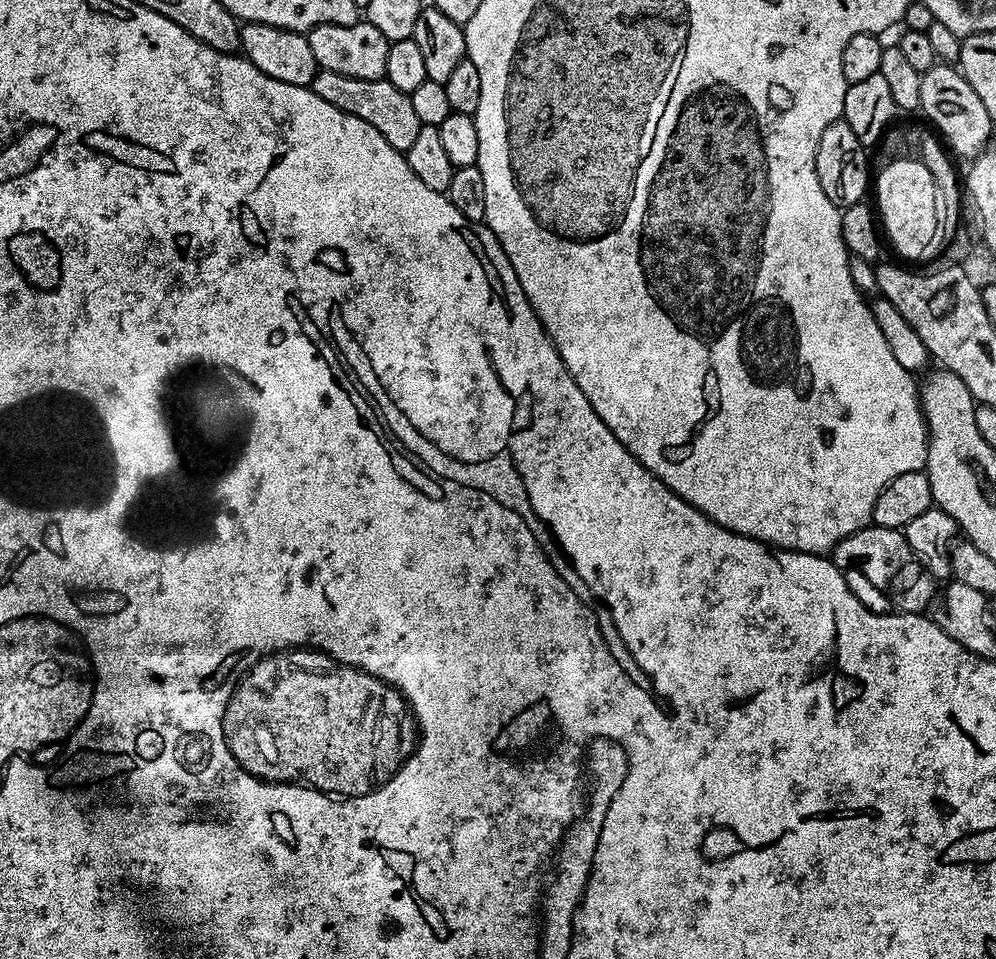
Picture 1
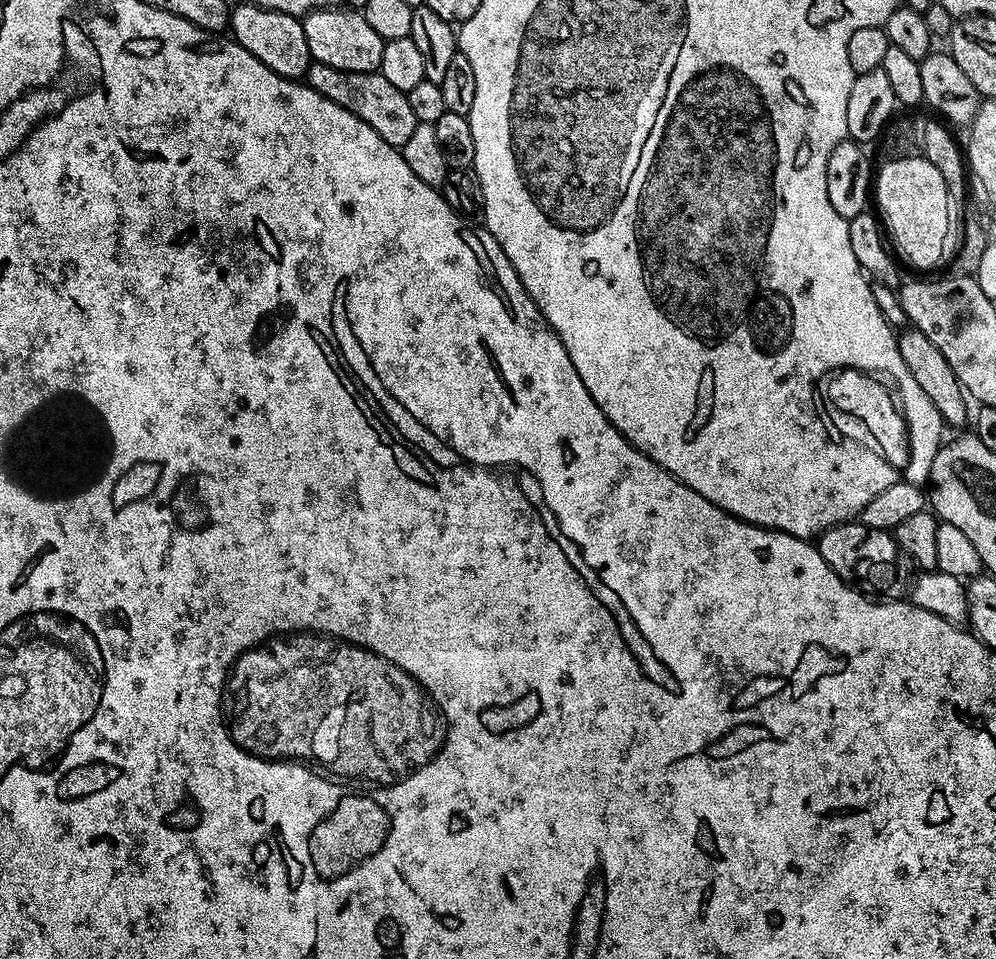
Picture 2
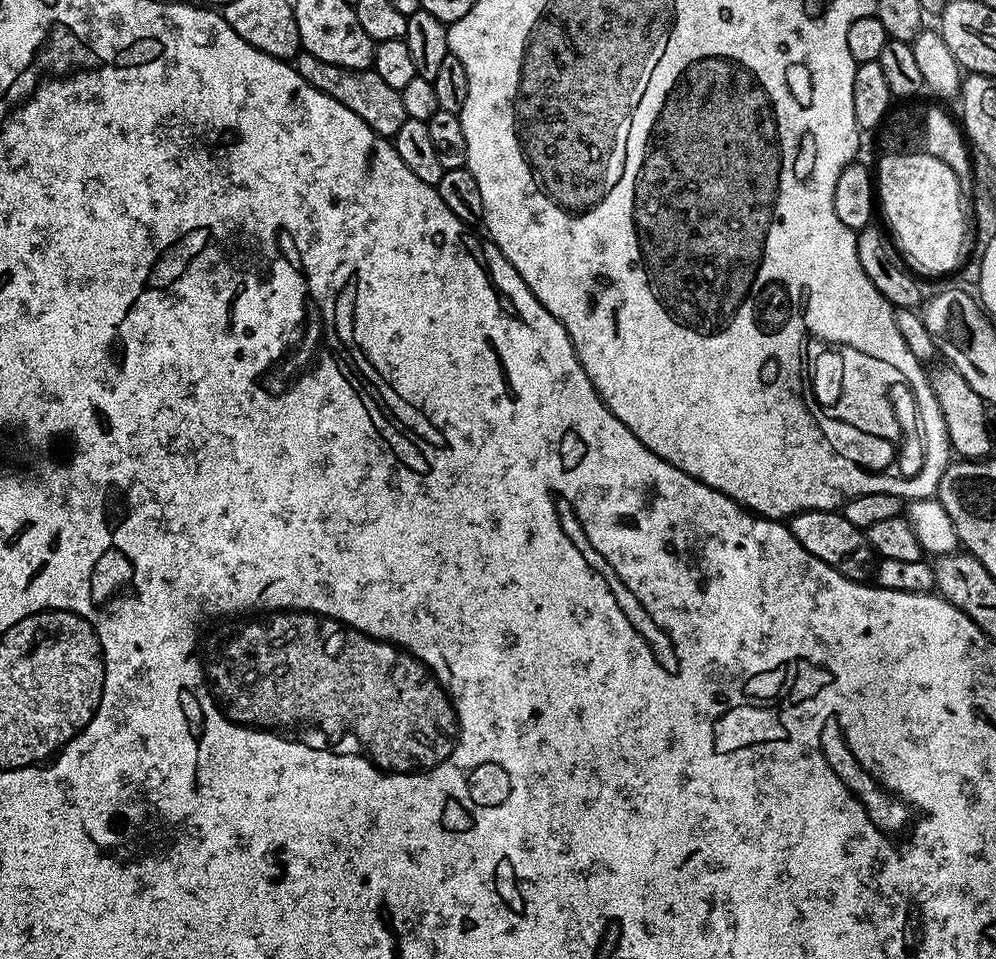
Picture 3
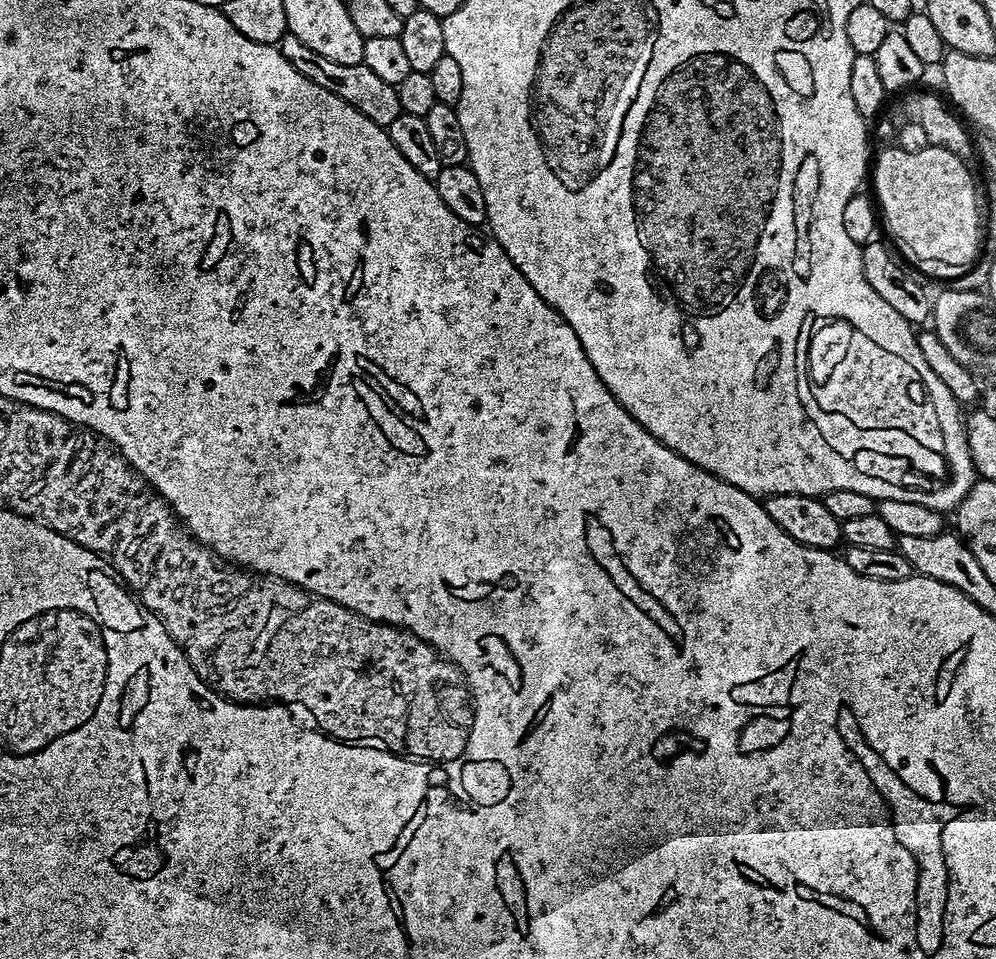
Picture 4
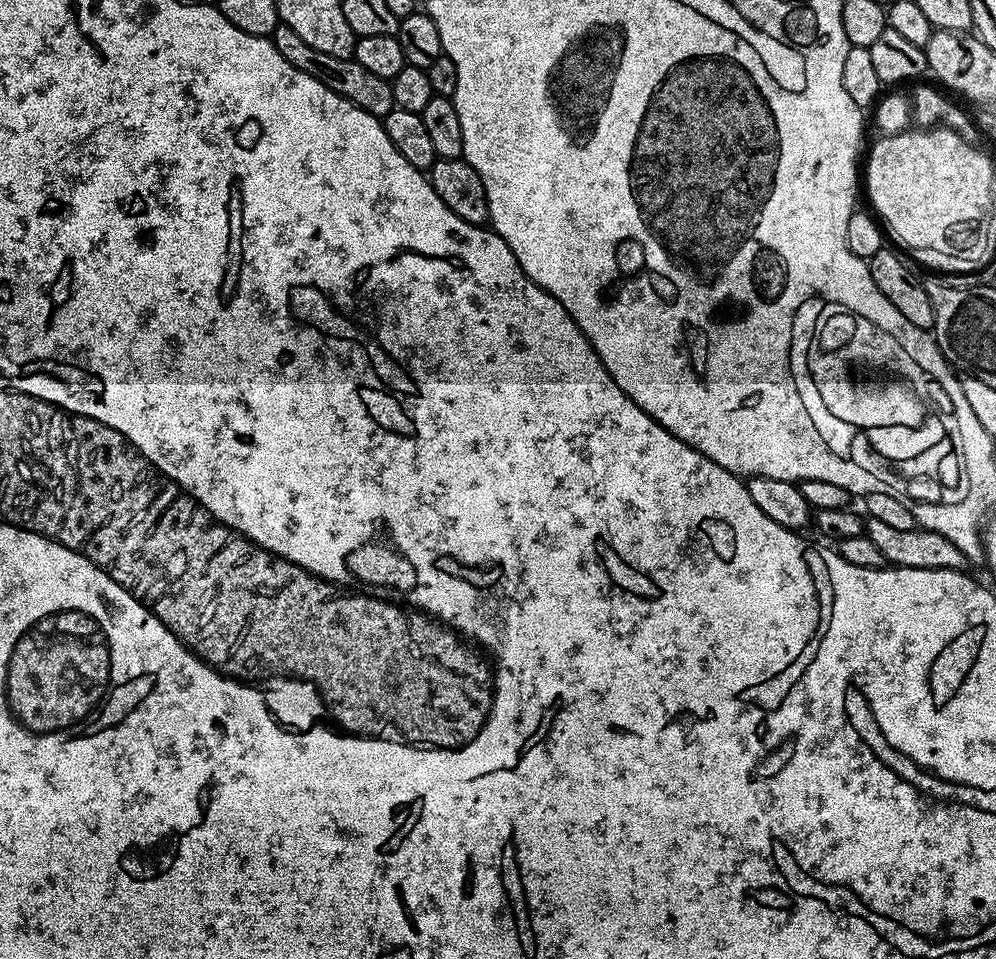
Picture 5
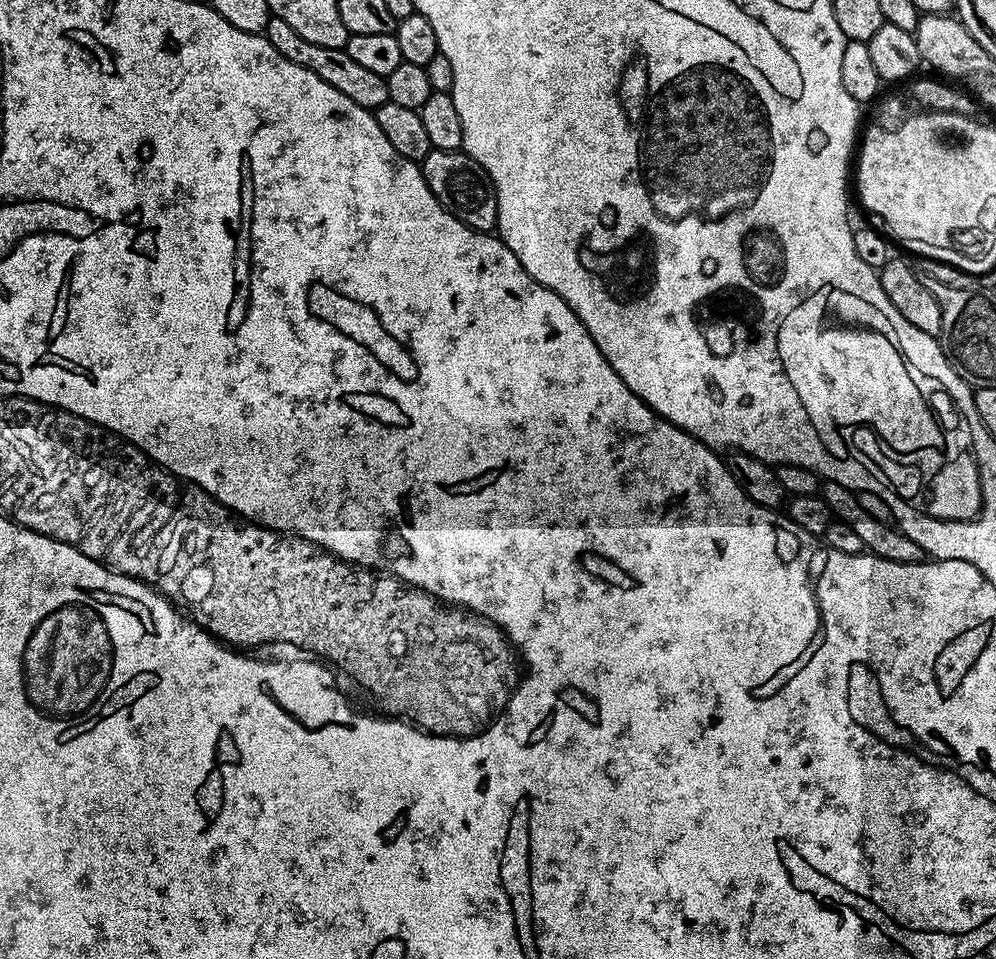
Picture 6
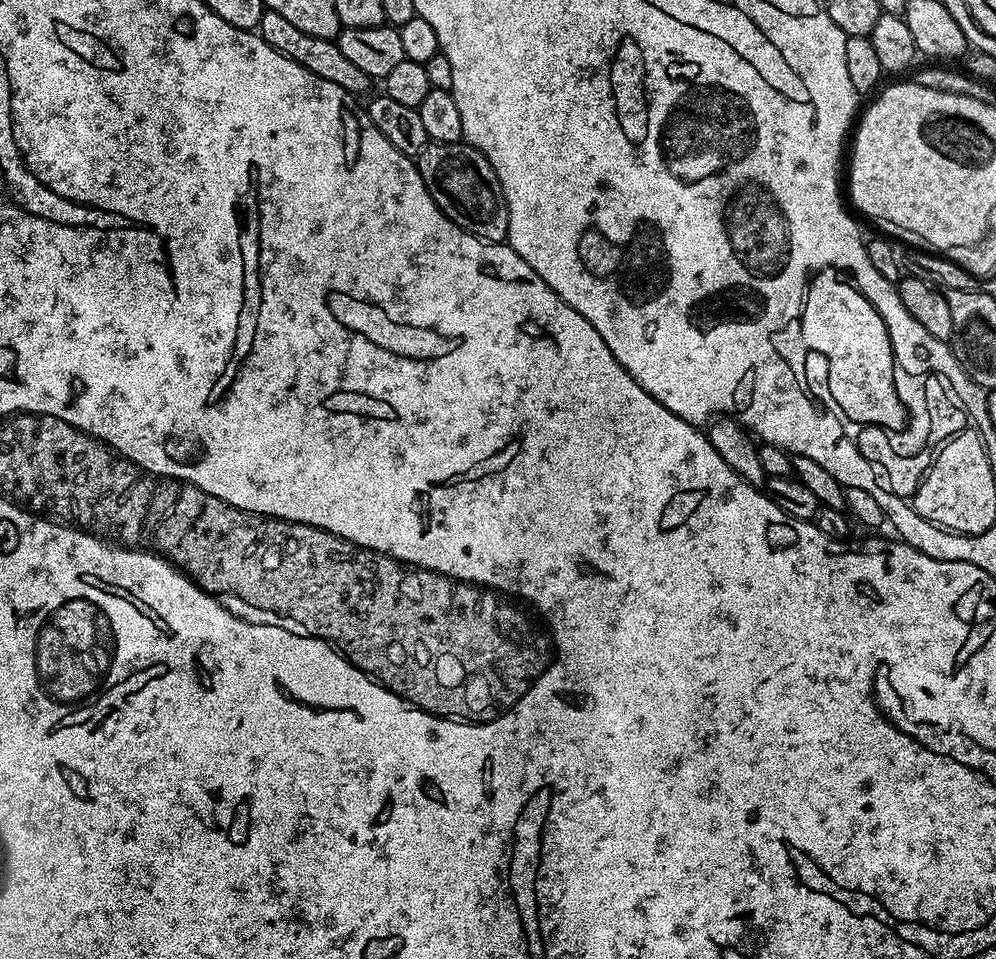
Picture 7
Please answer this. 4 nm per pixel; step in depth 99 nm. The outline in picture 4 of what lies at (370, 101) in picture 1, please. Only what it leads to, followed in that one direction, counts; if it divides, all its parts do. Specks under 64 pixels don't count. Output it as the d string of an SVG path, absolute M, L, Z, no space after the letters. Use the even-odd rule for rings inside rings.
M290 34L282 37L278 47L286 62L290 62L290 66L294 66L294 70L298 70L302 78L310 78L310 82L322 86L322 90L330 90L330 94L338 94L342 102L350 102L354 110L366 114L366 118L370 118L370 122L374 122L378 127L386 130L390 122L394 122L394 118L400 116L396 85L382 82L382 78L378 78L378 74L374 74L374 70L367 68L364 63L358 66L338 66L338 62L310 50L310 46L298 42L298 38Z

